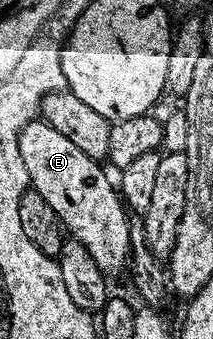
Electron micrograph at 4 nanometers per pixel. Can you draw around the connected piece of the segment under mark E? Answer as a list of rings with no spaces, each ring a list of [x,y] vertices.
[[[35,118],[22,126],[18,133],[20,158],[28,171],[31,189],[44,197],[48,208],[56,212],[65,233],[78,242],[96,260],[103,275],[118,274],[127,269],[130,257],[130,228],[128,211],[119,191],[102,171],[102,164],[85,155],[72,140],[66,139],[56,128]]]

